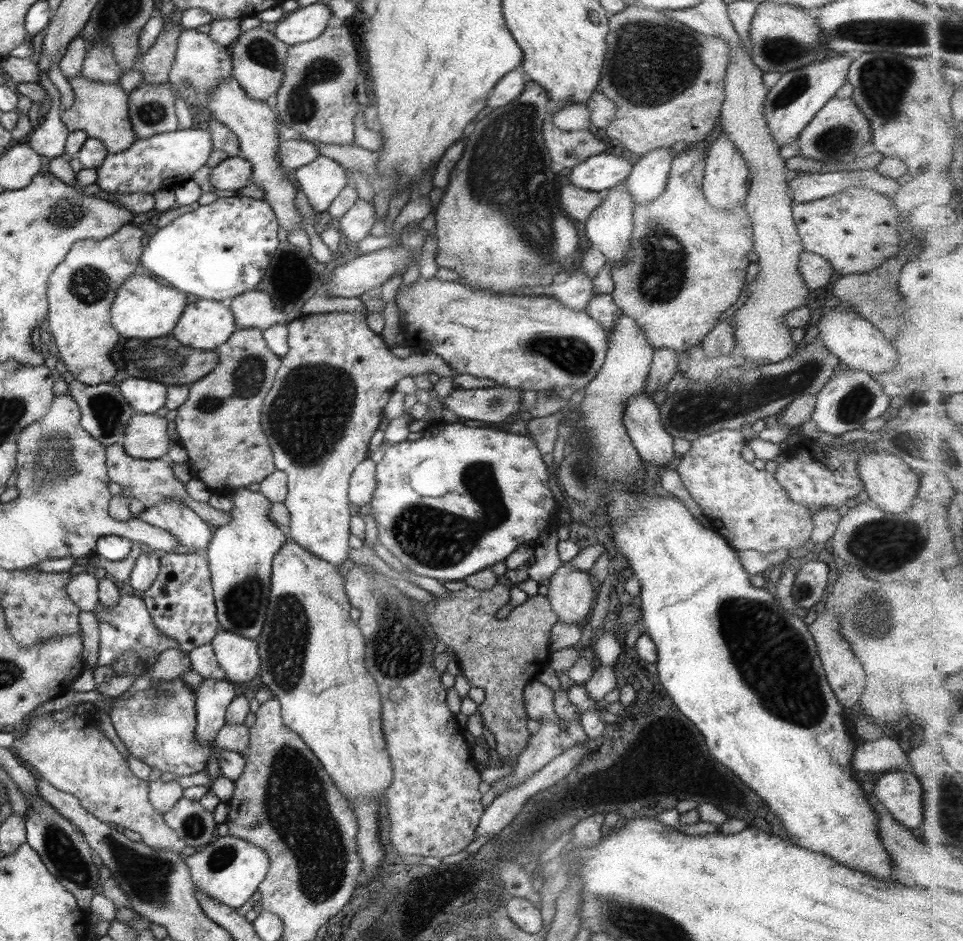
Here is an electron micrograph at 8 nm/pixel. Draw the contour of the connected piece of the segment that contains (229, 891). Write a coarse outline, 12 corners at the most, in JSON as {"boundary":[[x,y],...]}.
{"boundary":[[230,835],[184,854],[196,889],[235,909],[270,868]]}

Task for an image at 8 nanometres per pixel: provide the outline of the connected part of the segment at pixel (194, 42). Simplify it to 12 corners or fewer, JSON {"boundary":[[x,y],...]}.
{"boundary":[[183,29],[169,83],[203,103],[232,77],[230,48]]}

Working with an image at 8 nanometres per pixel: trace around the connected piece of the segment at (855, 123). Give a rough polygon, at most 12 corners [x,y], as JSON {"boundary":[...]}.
{"boundary":[[832,98],[797,137],[800,156],[859,158],[873,130],[851,100]]}

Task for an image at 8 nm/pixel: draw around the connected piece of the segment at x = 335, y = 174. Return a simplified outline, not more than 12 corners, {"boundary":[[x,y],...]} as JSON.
{"boundary":[[323,155],[296,170],[316,213],[346,188],[341,164]]}

